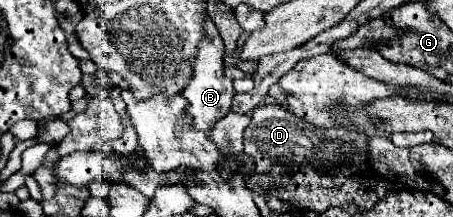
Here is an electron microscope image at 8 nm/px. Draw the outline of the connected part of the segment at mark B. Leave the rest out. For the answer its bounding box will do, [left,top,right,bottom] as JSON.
[183,21,235,131]

